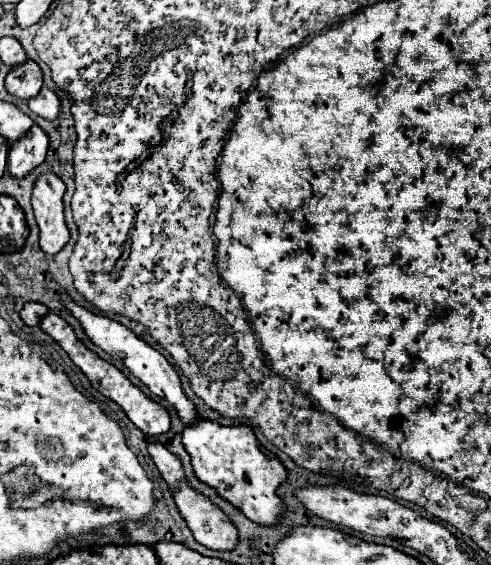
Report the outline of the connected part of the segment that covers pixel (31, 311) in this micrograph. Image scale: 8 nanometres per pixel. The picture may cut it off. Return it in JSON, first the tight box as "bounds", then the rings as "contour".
{"bounds":[21,302,49,326],"contour":[[[27,302],[21,310],[21,318],[27,326],[37,326],[45,314],[49,314],[49,308],[41,302]]]}

